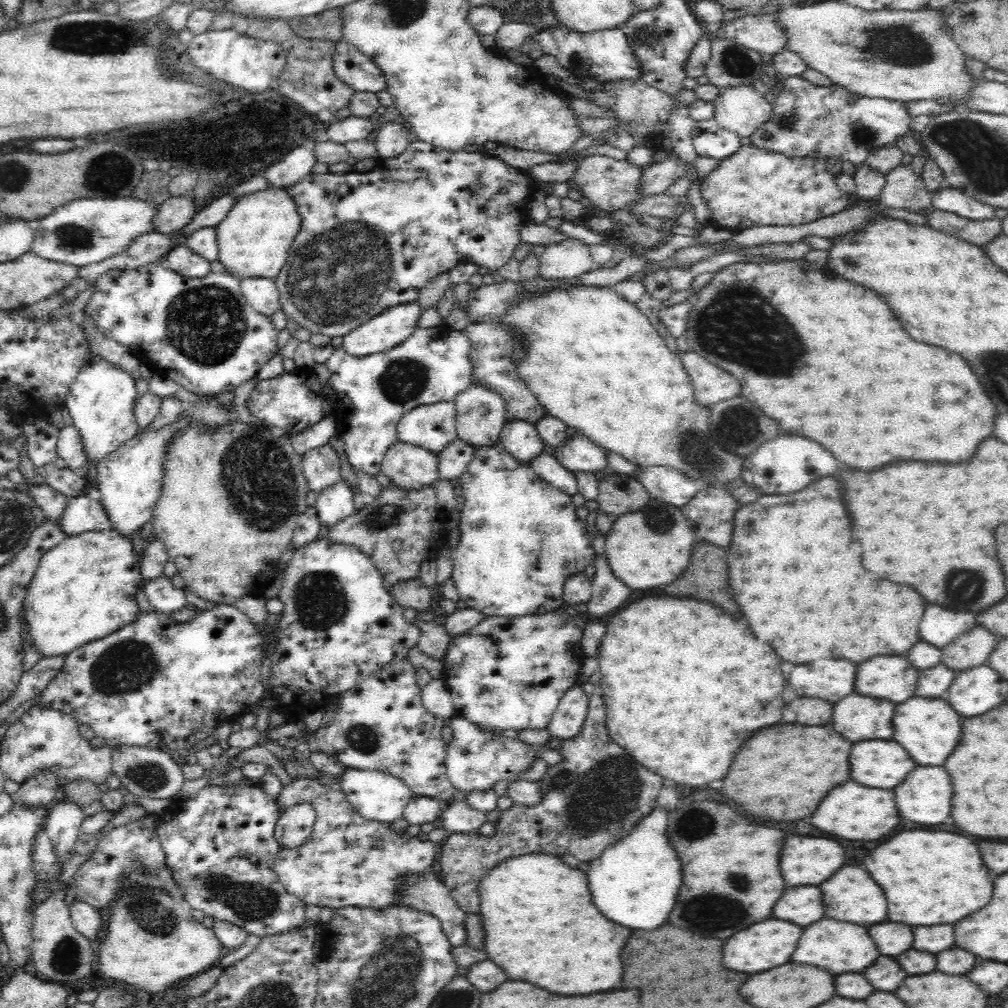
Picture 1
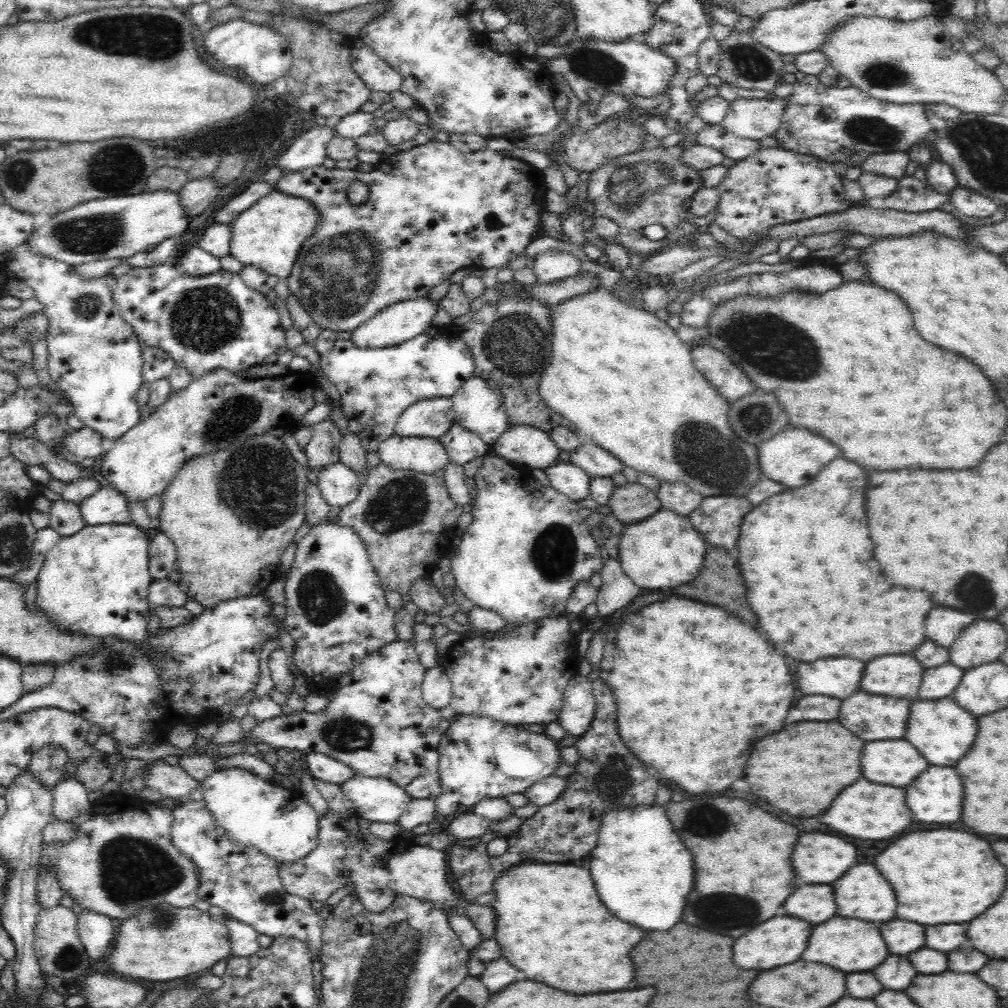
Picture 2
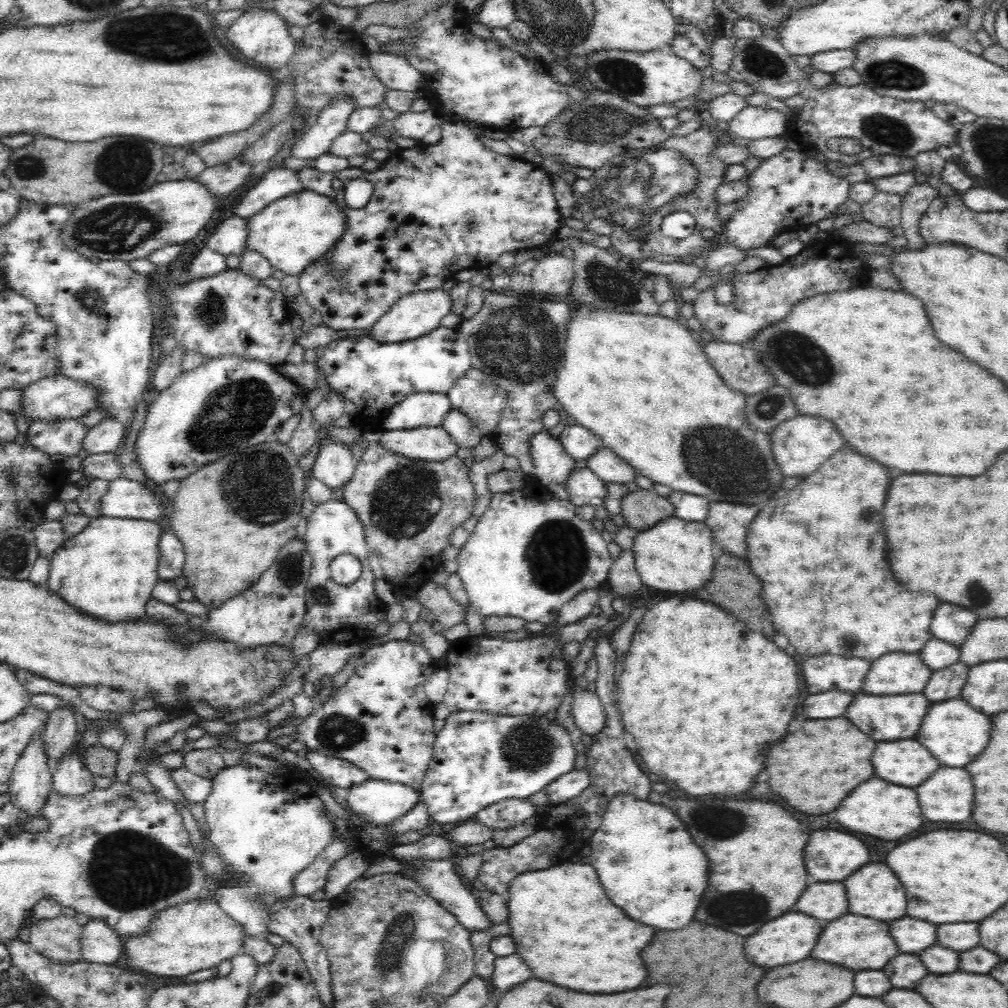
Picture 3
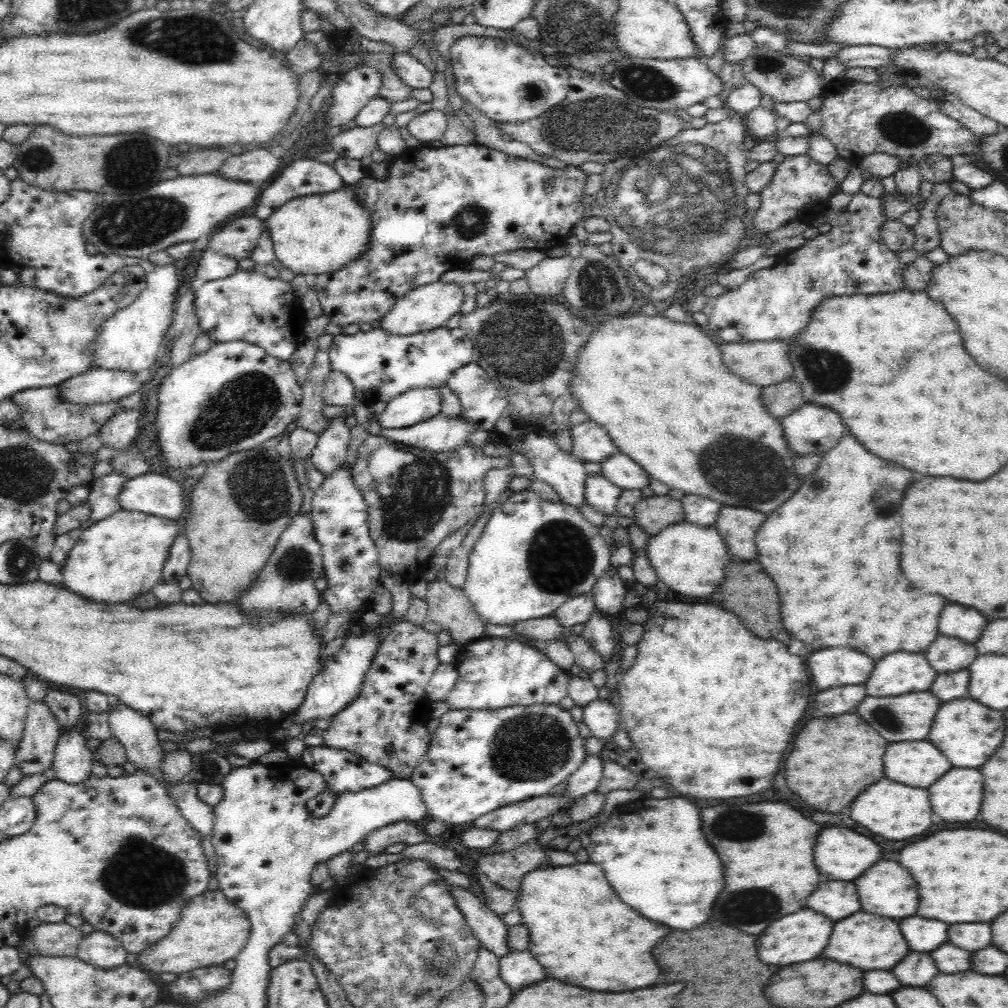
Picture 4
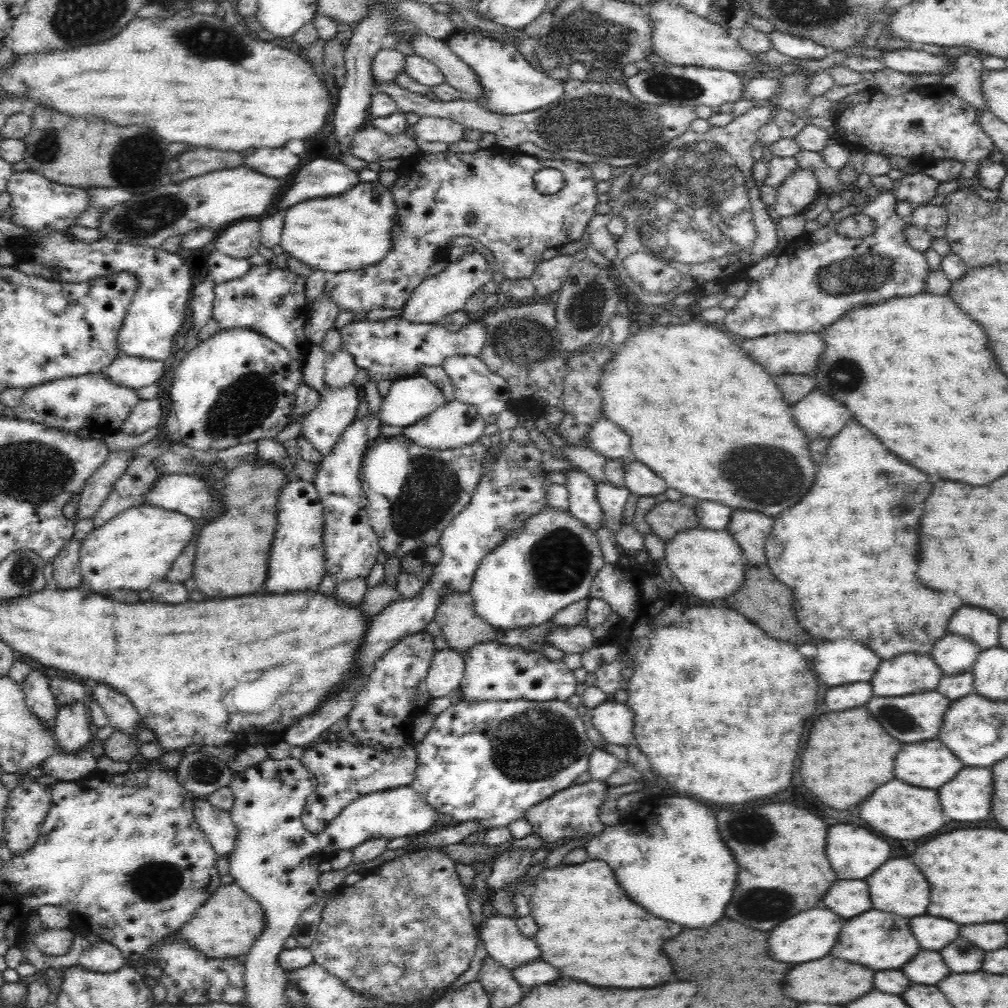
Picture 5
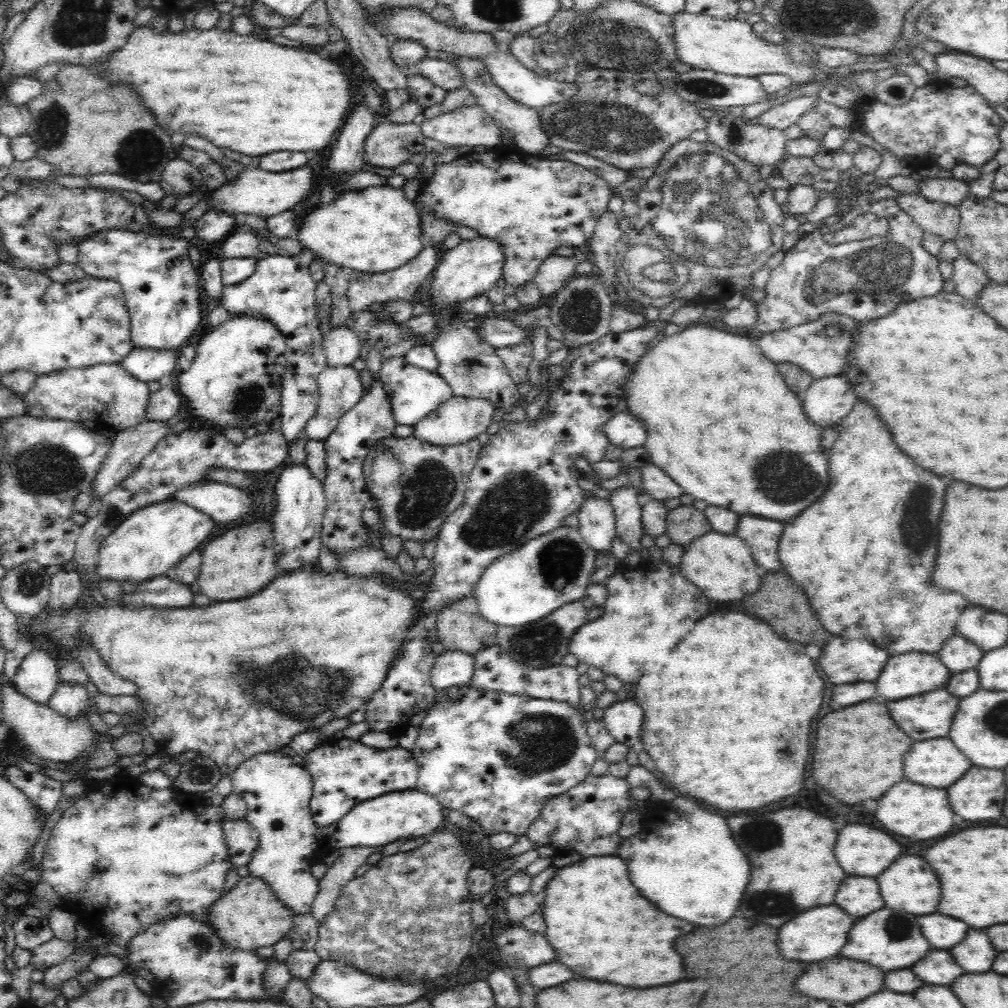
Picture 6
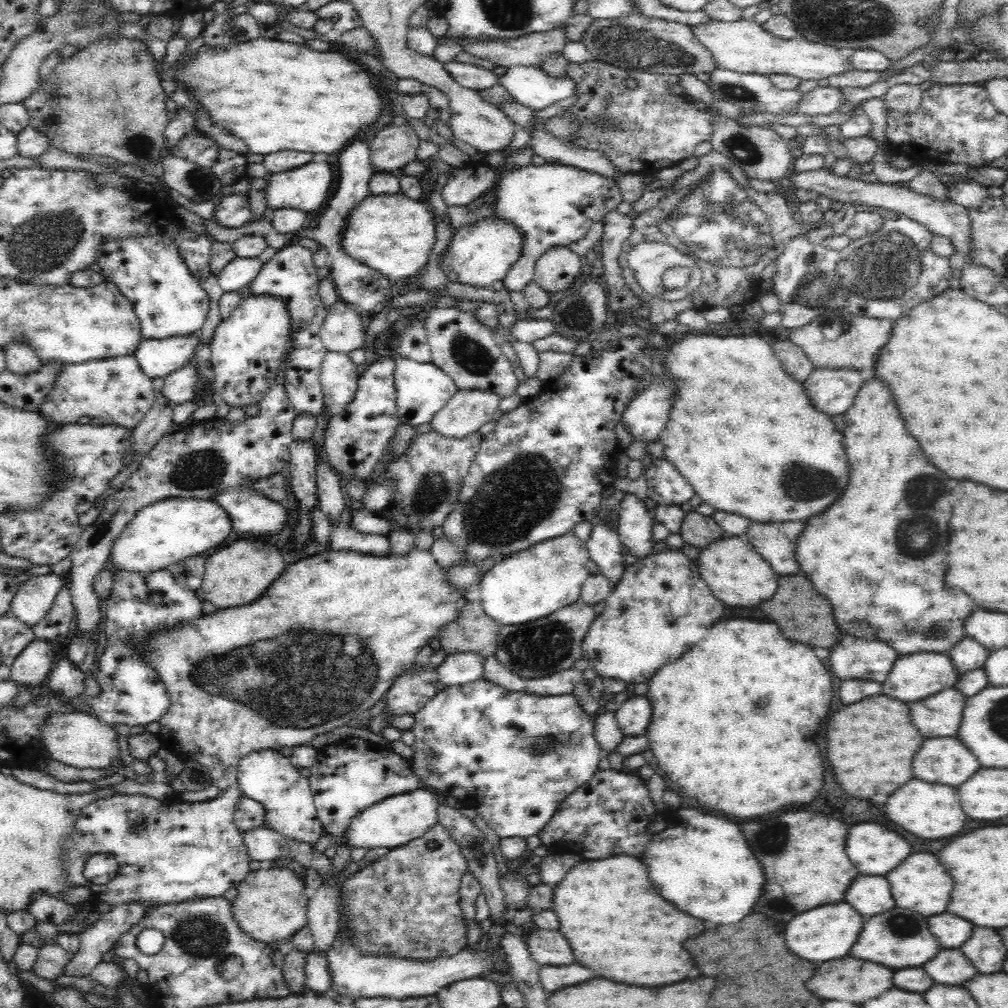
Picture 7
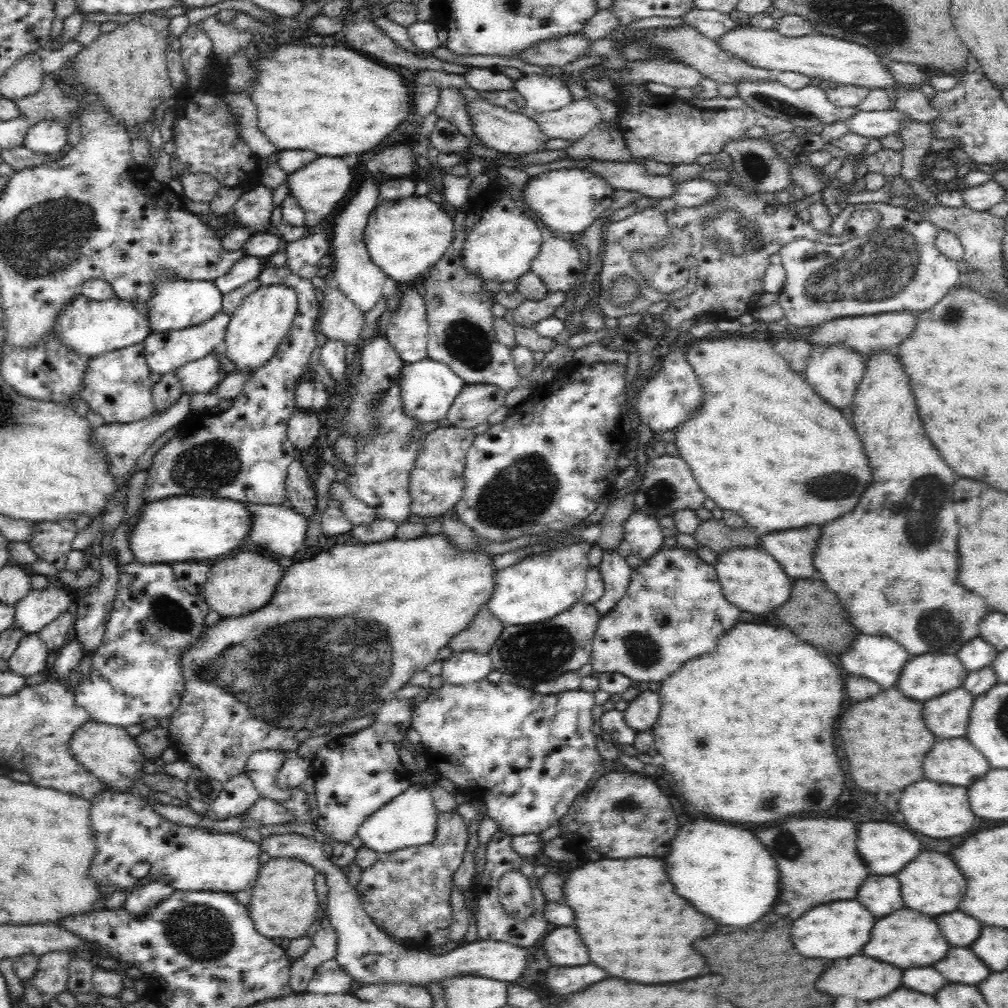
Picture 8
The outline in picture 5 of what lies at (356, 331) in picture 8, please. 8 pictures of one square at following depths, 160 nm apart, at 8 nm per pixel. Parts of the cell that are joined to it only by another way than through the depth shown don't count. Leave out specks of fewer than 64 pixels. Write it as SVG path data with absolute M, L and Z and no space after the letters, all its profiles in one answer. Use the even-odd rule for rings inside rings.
M338 349L334 354L328 355L325 360L324 379L325 387L348 388L354 382L357 368L352 356L346 351Z

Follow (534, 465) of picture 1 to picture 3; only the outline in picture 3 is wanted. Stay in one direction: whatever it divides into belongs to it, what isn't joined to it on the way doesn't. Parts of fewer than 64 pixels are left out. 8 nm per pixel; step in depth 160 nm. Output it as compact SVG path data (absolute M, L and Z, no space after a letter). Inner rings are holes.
M588 467L572 468L563 484L568 500L576 506L600 506L604 502L604 481Z

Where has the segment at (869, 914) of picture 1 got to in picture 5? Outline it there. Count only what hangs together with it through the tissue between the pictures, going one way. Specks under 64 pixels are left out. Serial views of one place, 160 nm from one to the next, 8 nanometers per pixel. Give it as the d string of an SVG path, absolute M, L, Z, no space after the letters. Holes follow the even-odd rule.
M890 858L888 862L884 862L882 868L878 868L876 872L872 872L866 878L866 884L870 888L872 908L882 910L882 912L894 912L894 914L904 916L904 918L926 914L930 886L924 880L922 872L914 864L910 864L908 860L904 860L904 858Z

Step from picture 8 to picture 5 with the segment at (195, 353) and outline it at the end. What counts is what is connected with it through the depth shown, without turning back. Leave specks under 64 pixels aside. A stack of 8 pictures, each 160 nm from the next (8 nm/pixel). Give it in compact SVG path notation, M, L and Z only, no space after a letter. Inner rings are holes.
M128 355L116 357L112 364L100 370L100 375L104 375L108 381L134 391L158 382L162 374L163 361L144 360Z

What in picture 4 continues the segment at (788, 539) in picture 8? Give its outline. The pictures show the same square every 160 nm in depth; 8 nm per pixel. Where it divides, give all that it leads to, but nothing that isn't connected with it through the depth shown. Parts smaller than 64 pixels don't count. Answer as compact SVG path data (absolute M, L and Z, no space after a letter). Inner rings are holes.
M722 505L715 530L722 536L722 541L731 558L737 560L755 560L757 528L766 520L763 512L754 512L744 507Z

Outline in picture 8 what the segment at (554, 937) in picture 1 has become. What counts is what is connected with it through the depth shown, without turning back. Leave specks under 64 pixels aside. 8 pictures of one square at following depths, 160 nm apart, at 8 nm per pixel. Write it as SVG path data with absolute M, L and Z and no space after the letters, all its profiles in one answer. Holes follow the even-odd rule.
M632 858L632 860L600 860L600 862L588 862L576 870L570 870L570 874L564 875L563 898L561 902L566 902L572 910L574 910L574 924L576 924L576 932L580 934L580 938L584 940L586 948L588 948L588 956L590 962L594 962L596 966L604 968L608 976L616 976L616 978L624 978L624 980L632 980L632 982L640 982L640 984L666 984L666 982L678 982L678 980L686 980L686 978L694 978L698 976L700 968L704 966L704 960L692 950L692 942L698 938L704 938L708 934L712 934L716 930L716 924L702 916L698 910L694 910L686 900L682 900L672 884L668 882L668 876L664 874L664 862L656 860L656 858Z

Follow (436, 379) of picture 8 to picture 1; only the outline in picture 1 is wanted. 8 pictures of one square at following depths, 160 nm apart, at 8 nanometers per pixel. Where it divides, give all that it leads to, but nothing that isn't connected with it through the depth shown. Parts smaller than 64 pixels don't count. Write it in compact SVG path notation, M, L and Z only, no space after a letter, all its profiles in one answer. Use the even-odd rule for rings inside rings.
M454 401L420 405L402 415L396 428L398 441L420 447L433 455L457 438Z

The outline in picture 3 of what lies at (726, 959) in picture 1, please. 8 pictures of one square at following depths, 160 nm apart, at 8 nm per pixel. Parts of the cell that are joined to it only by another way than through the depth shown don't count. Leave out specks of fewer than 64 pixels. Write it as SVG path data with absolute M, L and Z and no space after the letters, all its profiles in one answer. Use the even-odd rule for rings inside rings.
M788 912L788 914L780 916L780 918L764 924L758 932L754 932L752 936L746 938L746 944L744 944L746 958L752 964L768 966L768 968L784 966L784 964L792 964L792 962L804 960L804 958L808 958L810 950L816 944L816 938L822 932L820 924L822 922L818 922L812 916L806 916L802 912Z

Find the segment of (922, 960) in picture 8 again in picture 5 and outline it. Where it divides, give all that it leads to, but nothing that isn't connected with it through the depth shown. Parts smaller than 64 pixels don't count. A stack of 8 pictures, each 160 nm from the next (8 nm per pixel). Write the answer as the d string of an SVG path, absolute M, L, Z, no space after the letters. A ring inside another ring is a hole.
M868 910L844 922L830 956L868 966L872 970L898 970L910 960L910 956L916 956L918 952L918 942L912 938L914 936L910 934L906 918L890 912Z

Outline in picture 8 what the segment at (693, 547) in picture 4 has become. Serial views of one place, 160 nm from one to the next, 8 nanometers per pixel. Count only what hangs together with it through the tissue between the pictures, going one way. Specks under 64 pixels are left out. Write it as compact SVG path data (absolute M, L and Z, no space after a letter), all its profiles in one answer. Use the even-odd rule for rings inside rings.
M755 547L732 548L718 554L712 567L716 569L716 577L720 581L722 595L730 604L752 614L764 614L780 604L784 604L790 596L793 579L780 564L763 549Z

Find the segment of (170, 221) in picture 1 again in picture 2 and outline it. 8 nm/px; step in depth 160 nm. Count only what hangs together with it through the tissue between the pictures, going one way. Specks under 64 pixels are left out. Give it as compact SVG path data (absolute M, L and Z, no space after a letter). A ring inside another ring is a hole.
M212 177L188 181L178 192L178 203L184 209L186 218L194 218L202 214L210 202L216 198L220 187L212 181Z

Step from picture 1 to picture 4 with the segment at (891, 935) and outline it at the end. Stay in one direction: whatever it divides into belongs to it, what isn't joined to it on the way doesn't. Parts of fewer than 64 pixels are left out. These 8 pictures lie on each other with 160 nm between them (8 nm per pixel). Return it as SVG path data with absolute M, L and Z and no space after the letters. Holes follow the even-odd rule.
M910 916L900 920L900 930L904 940L914 952L932 952L946 942L946 924L940 920L924 920L920 916Z

